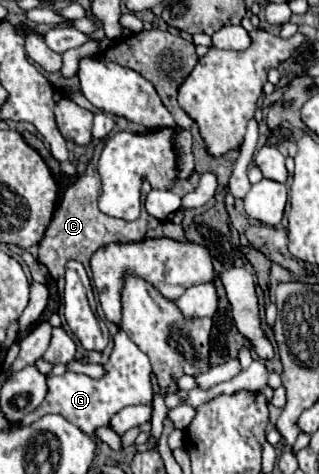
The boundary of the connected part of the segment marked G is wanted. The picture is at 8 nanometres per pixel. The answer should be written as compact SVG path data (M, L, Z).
M119 330L115 336L115 348L113 348L109 362L105 364L105 370L107 374L101 380L93 380L85 374L75 374L75 372L65 372L61 376L49 376L47 378L49 392L45 400L35 412L27 414L21 424L29 426L45 414L61 414L71 424L81 428L87 436L95 436L95 430L109 426L111 418L121 408L133 406L133 404L151 404L153 390L149 382L149 376L151 376L149 358L127 338L123 330Z

